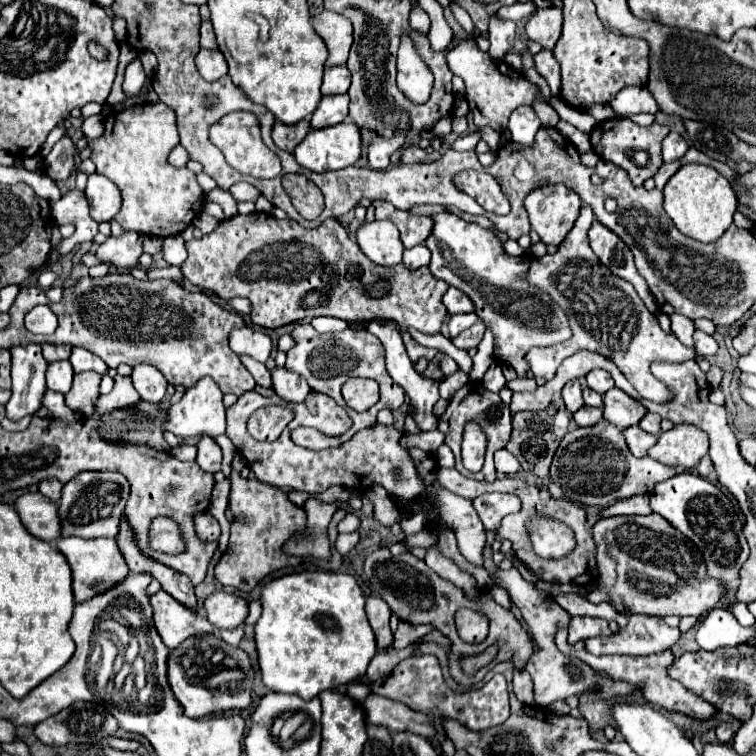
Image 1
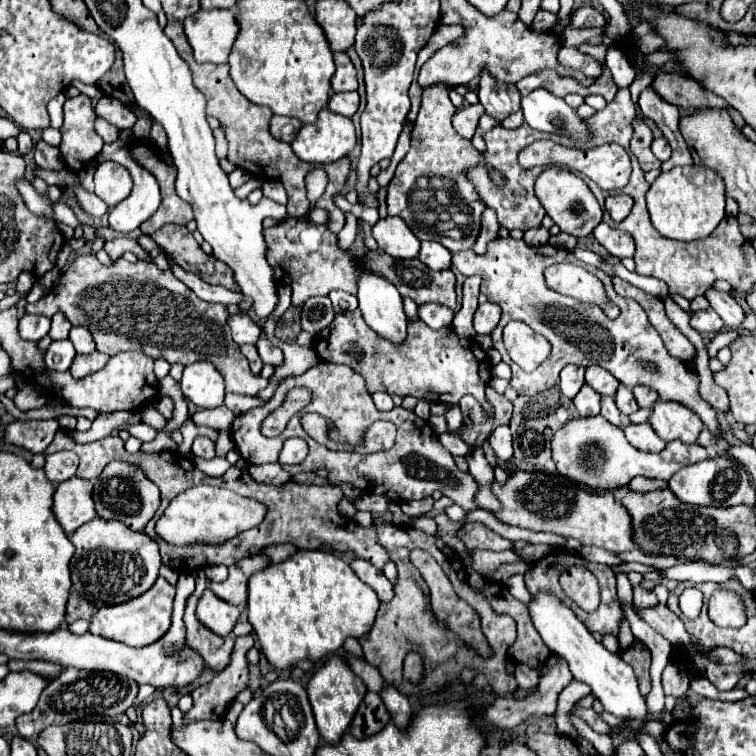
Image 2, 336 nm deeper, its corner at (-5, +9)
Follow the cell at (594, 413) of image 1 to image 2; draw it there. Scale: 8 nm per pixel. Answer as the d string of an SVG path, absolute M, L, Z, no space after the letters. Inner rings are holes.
M587 384L581 388L581 392L573 398L575 408L579 412L579 416L597 416L599 414L599 394L589 388Z

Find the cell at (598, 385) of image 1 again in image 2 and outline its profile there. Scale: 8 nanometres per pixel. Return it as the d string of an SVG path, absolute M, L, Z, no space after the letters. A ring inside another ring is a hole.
M587 366L585 382L593 390L597 390L599 394L607 394L607 396L613 396L615 390L617 390L617 386L619 386L617 378L611 372L607 372L605 368L601 368L601 366Z

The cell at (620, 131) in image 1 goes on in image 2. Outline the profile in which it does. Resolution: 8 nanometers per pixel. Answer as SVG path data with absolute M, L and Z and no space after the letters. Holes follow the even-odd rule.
M643 118L633 120L633 138L631 138L631 152L637 156L639 166L643 172L649 172L653 168L659 168L661 162L653 156L651 152L651 142L653 142L653 132L645 124Z

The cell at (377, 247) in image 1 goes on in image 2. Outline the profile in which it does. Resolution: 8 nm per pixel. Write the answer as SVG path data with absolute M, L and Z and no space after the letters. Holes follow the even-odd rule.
M399 216L381 218L373 226L373 238L383 252L395 258L417 258L419 240Z

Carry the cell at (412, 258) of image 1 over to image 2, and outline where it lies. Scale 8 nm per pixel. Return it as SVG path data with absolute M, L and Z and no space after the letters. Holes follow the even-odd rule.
M421 242L419 260L431 270L445 270L451 266L451 252L437 242Z

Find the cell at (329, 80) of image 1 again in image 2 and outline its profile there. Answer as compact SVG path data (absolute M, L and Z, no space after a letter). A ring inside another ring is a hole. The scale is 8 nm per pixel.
M343 52L335 54L335 66L337 66L337 70L331 78L333 92L357 90L357 70L355 70L353 62L349 60L349 56L343 54Z

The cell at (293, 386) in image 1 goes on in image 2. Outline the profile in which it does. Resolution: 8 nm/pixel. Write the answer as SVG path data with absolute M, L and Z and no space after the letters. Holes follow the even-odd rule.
M259 340L257 350L259 350L259 356L261 356L261 360L265 364L271 364L271 366L281 366L283 364L283 352L281 352L281 348L271 346L267 340Z

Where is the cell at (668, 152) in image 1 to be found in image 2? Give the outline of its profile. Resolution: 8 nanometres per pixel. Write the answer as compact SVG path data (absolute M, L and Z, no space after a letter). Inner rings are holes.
M659 136L659 138L655 138L653 140L653 154L661 160L661 162L665 162L669 156L671 156L671 146L669 146L669 142L665 140L665 136Z

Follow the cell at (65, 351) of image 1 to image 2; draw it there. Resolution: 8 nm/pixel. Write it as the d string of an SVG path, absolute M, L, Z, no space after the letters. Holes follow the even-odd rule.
M61 312L51 318L51 330L49 330L51 340L65 340L69 336L69 330L71 330L71 322Z

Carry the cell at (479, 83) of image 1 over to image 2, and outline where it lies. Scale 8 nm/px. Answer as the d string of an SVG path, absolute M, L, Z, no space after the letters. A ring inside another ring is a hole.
M481 104L477 106L467 106L467 108L461 108L457 110L457 114L453 116L453 126L455 130L465 136L465 138L471 138L475 134L475 128L477 128L477 122L481 118L481 114L485 112L485 108Z

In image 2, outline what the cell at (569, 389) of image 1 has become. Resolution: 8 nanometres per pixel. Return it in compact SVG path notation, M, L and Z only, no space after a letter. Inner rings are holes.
M567 364L567 366L561 370L559 388L561 388L563 396L575 398L575 394L583 388L583 384L585 384L585 366Z

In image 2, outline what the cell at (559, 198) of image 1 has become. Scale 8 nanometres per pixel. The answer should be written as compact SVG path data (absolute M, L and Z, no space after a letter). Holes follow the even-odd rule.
M547 168L535 182L535 196L539 198L541 206L545 208L547 216L567 234L573 236L587 236L593 232L593 228L601 222L601 208L597 198L593 196L593 192L589 190L589 186L573 172L569 172L567 168ZM589 220L593 220L593 228L583 228Z

